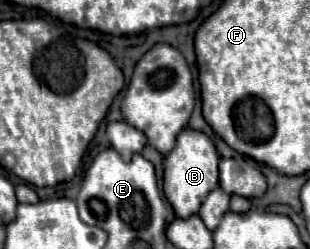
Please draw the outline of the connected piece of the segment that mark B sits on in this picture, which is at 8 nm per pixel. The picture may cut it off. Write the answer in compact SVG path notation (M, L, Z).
M185 128L185 132L181 132L181 136L177 136L177 144L175 144L173 152L169 152L165 156L163 192L179 218L189 218L189 216L197 214L205 196L213 188L219 186L217 162L219 162L219 154L215 150L215 144L203 132Z

